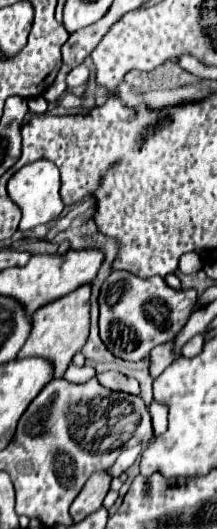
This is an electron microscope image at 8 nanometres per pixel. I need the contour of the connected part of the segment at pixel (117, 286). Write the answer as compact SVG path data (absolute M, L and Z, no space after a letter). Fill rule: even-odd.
M113 271L99 291L99 333L105 347L125 361L141 361L157 345L169 343L197 311L195 289L171 289L163 277L135 277L127 271Z

